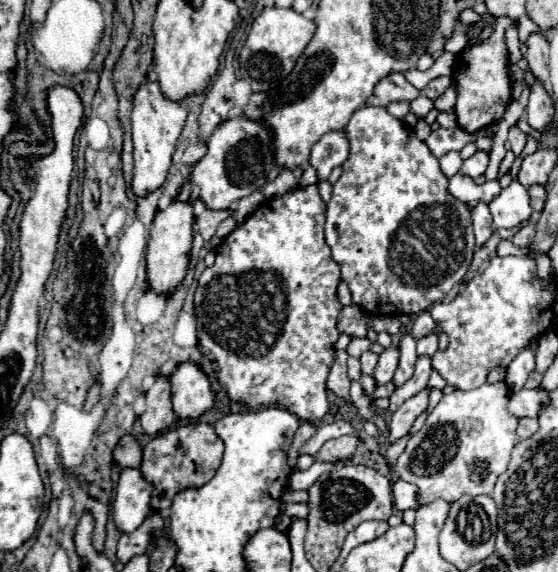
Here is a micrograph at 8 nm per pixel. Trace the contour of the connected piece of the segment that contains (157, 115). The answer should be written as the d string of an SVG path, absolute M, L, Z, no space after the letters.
M145 78L133 96L133 158L135 158L135 170L133 170L133 194L145 196L147 192L159 188L165 178L167 170L171 166L171 156L175 152L177 138L183 130L183 124L187 120L187 106L183 100L171 100L167 98L159 82L155 78Z

